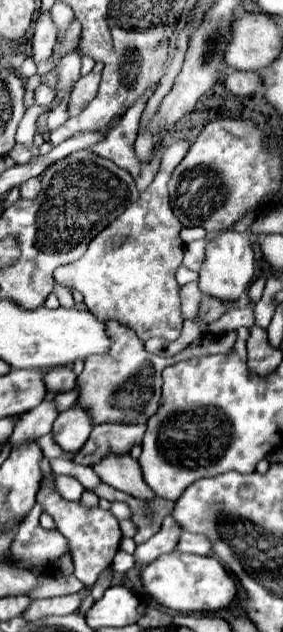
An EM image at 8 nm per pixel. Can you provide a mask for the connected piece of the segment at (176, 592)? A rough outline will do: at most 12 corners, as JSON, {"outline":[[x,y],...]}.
{"outline":[[168,553],[140,569],[174,611],[218,611],[236,595],[214,557]]}

